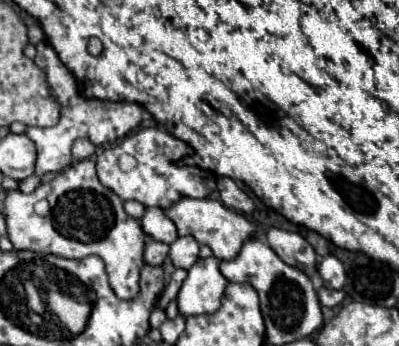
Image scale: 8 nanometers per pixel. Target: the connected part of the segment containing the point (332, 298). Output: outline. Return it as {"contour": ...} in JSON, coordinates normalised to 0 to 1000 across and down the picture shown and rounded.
{"contour":[[[802,832],[802,838],[797,838],[797,867],[802,867],[802,879],[812,879],[812,884],[822,884],[822,890],[852,879],[852,873],[862,867],[862,855],[867,855],[867,850],[862,850],[857,838],[822,838],[822,832]]]}

